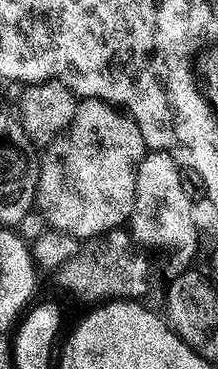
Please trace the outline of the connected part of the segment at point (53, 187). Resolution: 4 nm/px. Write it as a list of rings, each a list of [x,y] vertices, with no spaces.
[[[83,98],[76,103],[73,122],[66,130],[58,136],[52,144],[46,145],[41,152],[41,163],[39,166],[39,181],[35,191],[34,207],[52,229],[63,231],[65,234],[75,236],[80,242],[89,239],[91,236],[100,236],[114,228],[123,228],[130,221],[133,210],[133,198],[135,197],[135,168],[143,160],[148,151],[147,144],[141,138],[141,130],[133,123],[126,112],[118,109],[113,104],[106,104],[103,100]]]

